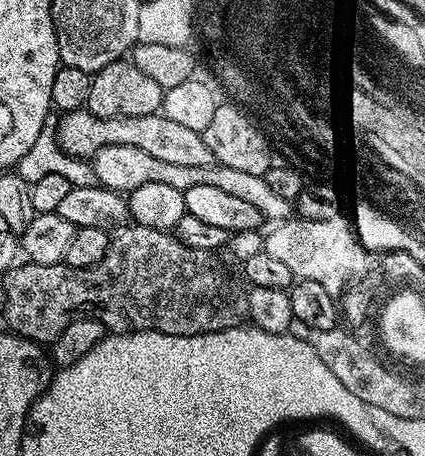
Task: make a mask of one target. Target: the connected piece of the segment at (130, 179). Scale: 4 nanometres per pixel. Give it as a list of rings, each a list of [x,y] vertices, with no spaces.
[[[105,146],[90,157],[89,164],[95,171],[100,185],[114,192],[129,194],[137,190],[137,186],[145,186],[149,182],[165,182],[165,186],[173,186],[180,190],[204,184],[225,190],[225,194],[233,194],[233,198],[241,198],[249,202],[259,212],[260,217],[271,219],[271,222],[282,222],[292,215],[293,204],[290,199],[282,197],[268,184],[268,181],[257,174],[245,174],[245,170],[233,170],[222,166],[194,168],[193,166],[173,166],[173,162],[161,162],[161,158],[153,158],[153,154],[145,154],[145,150],[137,150],[137,146]]]

